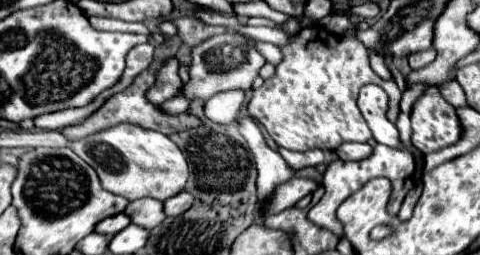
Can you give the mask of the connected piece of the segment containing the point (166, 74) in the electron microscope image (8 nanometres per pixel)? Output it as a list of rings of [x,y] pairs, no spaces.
[[[171,57],[169,63],[165,63],[165,67],[161,69],[161,75],[157,75],[155,87],[149,91],[149,101],[161,105],[177,97],[181,89],[183,89],[183,81],[179,77],[179,63],[175,57]]]

